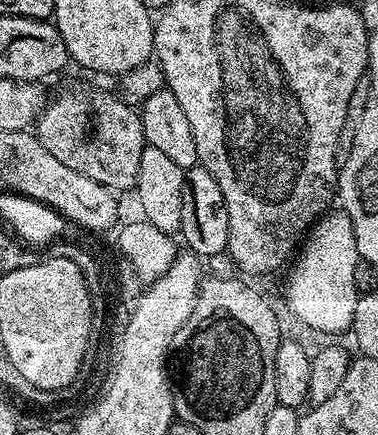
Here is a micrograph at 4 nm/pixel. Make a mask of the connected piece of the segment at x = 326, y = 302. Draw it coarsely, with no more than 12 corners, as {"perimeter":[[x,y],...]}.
{"perimeter":[[340,208],[309,227],[285,286],[290,312],[346,333],[359,297],[355,224]]}

